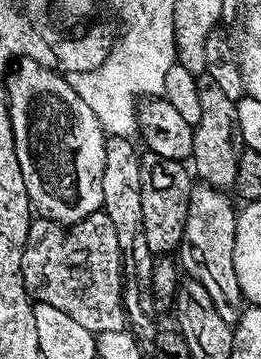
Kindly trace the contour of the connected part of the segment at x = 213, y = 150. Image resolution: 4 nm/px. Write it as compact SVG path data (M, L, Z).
M223 86L204 87L201 91L201 118L193 126L193 150L190 159L195 160L195 168L193 164L194 175L202 183L212 184L214 188L234 189L239 169L240 151L241 137L236 101L229 98Z

